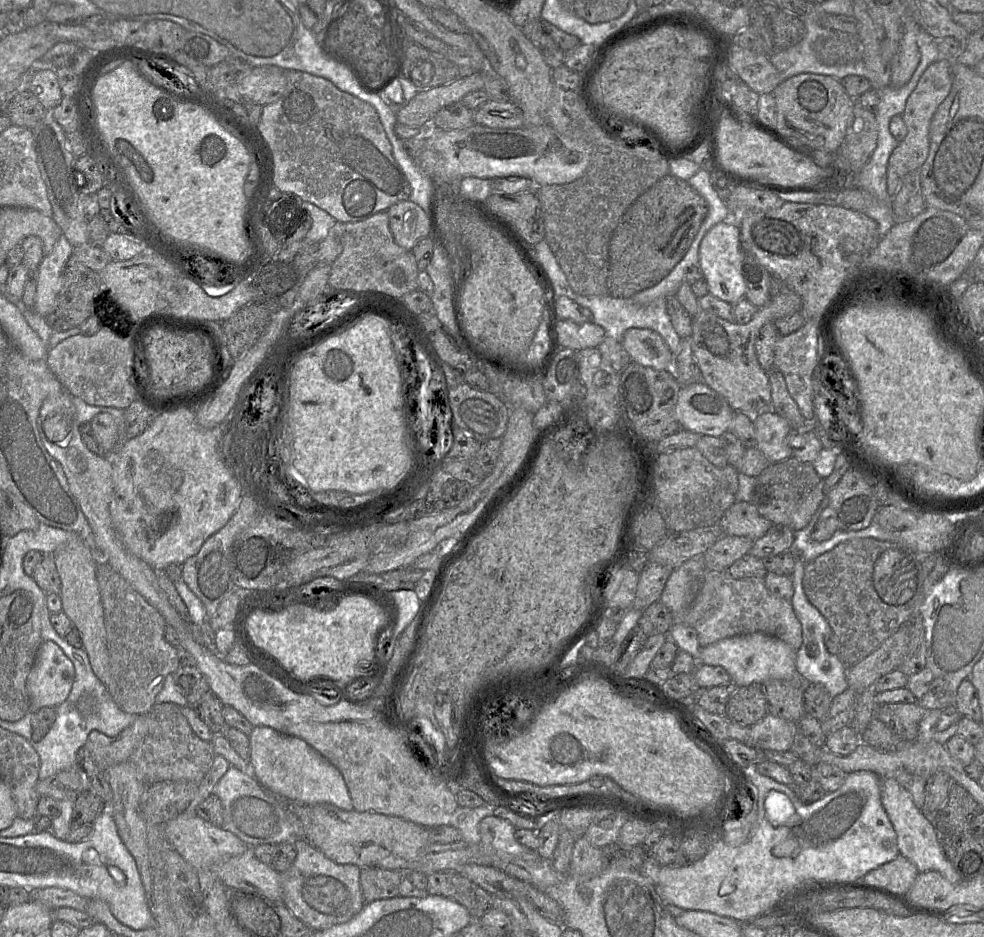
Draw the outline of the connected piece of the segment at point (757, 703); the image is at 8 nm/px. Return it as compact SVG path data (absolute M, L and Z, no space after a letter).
M761 684L736 687L726 710L730 720L748 727L760 722L768 713L768 699Z

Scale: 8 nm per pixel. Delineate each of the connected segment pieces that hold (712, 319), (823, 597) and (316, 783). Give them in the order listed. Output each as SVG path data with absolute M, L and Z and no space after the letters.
M785 287L778 295L772 296L766 305L758 308L747 324L727 321L706 310L693 316L691 343L700 379L724 397L734 411L752 416L775 412L769 375L759 363L755 341L765 324L801 311L801 297L791 288Z
M847 540L805 564L803 589L831 626L839 642L840 660L851 667L877 650L912 616L921 615L921 557L896 540Z
M255 726L249 737L251 757L248 773L268 792L308 806L327 803L345 811L354 810L341 772L303 739L267 726Z

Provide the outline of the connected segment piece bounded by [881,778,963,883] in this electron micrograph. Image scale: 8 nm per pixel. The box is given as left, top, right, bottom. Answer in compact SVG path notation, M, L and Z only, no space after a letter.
M882 778L881 801L897 834L899 854L912 862L919 873L937 871L951 883L959 883L963 880L946 858L941 846L941 837L931 816L915 805L909 792L895 779Z

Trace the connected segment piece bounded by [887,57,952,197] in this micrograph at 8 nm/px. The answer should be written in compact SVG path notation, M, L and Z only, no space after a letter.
M941 57L932 63L923 73L916 88L907 99L903 121L907 127L905 139L898 143L892 152L887 167L887 189L891 196L895 196L899 191L903 178L910 172L920 170L927 159L929 153L929 130L932 119L941 105L947 98L952 89L952 77L950 61Z

